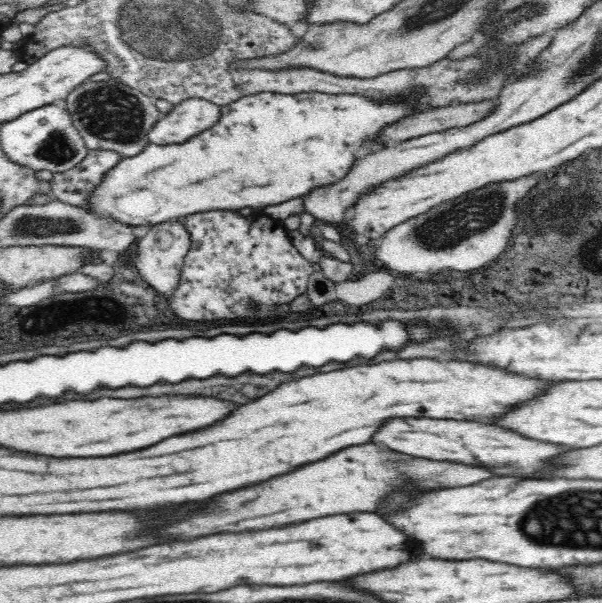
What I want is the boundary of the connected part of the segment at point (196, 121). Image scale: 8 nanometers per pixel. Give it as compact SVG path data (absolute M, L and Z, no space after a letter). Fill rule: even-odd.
M199 97L189 98L181 104L175 105L168 115L163 115L163 118L149 132L149 141L161 146L187 142L187 140L209 130L211 126L215 126L219 122L219 118L223 118L221 108L222 106Z

